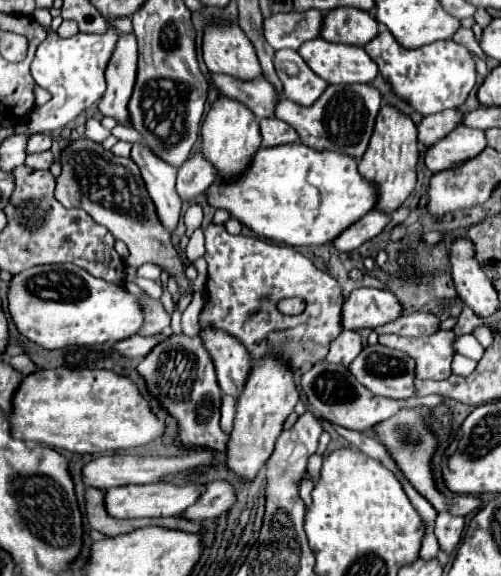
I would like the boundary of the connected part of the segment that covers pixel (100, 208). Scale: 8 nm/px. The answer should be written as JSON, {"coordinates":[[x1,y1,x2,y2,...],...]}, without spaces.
{"coordinates":[[82,136,78,140,70,140,60,152,60,164,62,172,56,178,56,198,66,208,86,210,94,222,106,226,116,240,122,240,130,250,126,264,140,268,140,264,148,262,148,252,156,252,152,262,166,268,170,276,178,280,180,294,192,290,192,282,184,276,178,252,170,242,170,232,158,224,154,202,150,200,140,170,132,158,118,158,110,150,104,150,100,142]]}

